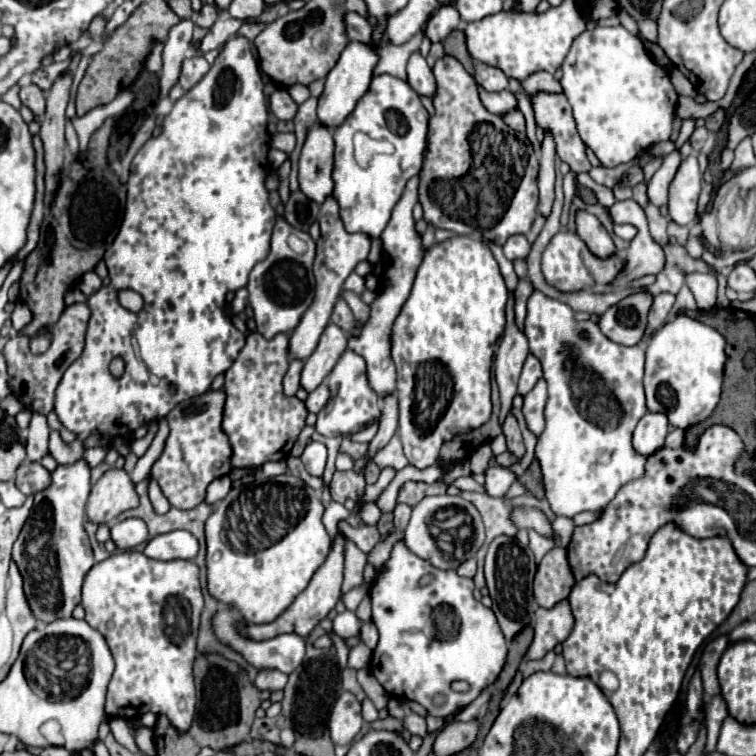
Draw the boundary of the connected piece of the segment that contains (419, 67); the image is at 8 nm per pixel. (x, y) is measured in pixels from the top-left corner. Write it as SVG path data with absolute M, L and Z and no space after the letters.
M414 52L408 60L408 84L424 96L432 96L434 88L436 88L436 80L434 74L430 70L430 66L426 64L426 58L420 52Z

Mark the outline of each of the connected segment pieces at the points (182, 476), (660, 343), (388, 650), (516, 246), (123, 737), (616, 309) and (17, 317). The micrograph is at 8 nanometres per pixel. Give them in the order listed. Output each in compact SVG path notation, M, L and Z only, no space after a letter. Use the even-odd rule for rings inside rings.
M208 390L202 396L180 402L168 416L170 434L164 452L152 466L152 478L158 480L162 494L176 508L196 508L204 502L206 488L214 478L226 476L230 468L230 444L220 428L224 408L224 392Z
M680 312L674 320L666 322L648 342L646 348L646 406L652 412L664 412L672 426L688 428L706 420L720 400L722 372L726 362L726 340L724 336L700 322Z
M398 542L386 562L386 572L374 580L370 598L372 598L372 622L380 632L380 642L372 652L374 664L370 662L370 672L382 684L382 688L394 698L406 698L422 704L432 716L450 716L450 712L458 712L474 702L484 688L494 686L498 674L504 668L508 644L496 622L496 616L490 608L478 602L472 596L474 582L470 578L460 578L454 570L438 570L430 566L426 560L414 556L404 542ZM422 576L432 576L426 586L420 586ZM466 680L470 684L468 692L454 692L450 682ZM436 694L446 696L446 704L436 708L432 698Z
M510 236L504 244L504 256L508 260L518 260L518 258L526 258L526 254L530 252L530 244L526 240L526 236Z
M112 718L112 720L110 720L110 728L112 728L114 738L116 738L120 744L124 744L130 752L138 752L136 744L134 744L132 730L130 730L130 726L128 726L128 722L126 722L124 718Z
M634 294L624 300L620 300L616 306L608 308L600 316L600 330L614 342L624 346L634 346L640 342L644 328L646 328L646 316L652 306L650 294Z
M18 302L18 304L16 304L16 308L14 308L12 316L10 316L12 326L14 326L18 332L20 332L20 330L24 330L24 328L32 322L32 318L34 318L32 310L30 310L26 304L22 304L22 302Z

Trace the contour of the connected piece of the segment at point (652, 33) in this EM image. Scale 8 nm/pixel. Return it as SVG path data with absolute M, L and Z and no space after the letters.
M642 20L642 22L638 22L638 26L640 26L642 36L644 36L648 42L658 42L658 28L656 28L656 22L652 22L652 20Z

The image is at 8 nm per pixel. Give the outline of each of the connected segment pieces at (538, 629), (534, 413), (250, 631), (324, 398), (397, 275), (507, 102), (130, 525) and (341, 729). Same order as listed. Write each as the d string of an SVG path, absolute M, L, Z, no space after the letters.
M568 600L558 602L554 608L538 608L534 614L534 642L528 648L526 658L538 660L550 652L556 644L562 644L572 630L572 612Z
M538 380L538 384L524 396L522 406L528 430L536 436L544 430L544 404L546 404L546 380Z
M338 532L336 538L334 538L334 542L332 542L332 550L330 550L328 558L316 570L316 574L312 576L308 588L292 602L292 606L284 614L280 614L274 622L268 622L268 624L248 624L248 628L244 630L244 634L250 636L250 638L254 638L254 640L266 640L266 638L274 638L274 636L286 634L286 632L296 632L298 636L306 638L320 624L320 620L324 620L328 616L328 612L340 600L342 578L344 578L344 548L346 548L346 538L344 538L344 534Z
M322 382L314 392L310 392L308 400L306 400L306 408L310 412L318 412L326 406L326 402L330 400L330 388L326 386L326 382Z
M416 176L408 180L402 198L394 206L394 212L392 212L388 226L384 228L384 232L380 236L384 242L384 252L390 254L390 258L392 258L386 272L382 274L382 286L380 288L384 288L384 290L374 300L370 320L364 324L362 332L358 336L348 338L348 348L366 360L368 382L370 382L370 388L378 394L378 398L386 398L386 396L396 392L396 368L394 368L394 362L390 358L390 326L396 320L400 306L406 302L410 288L412 288L412 282L414 282L416 268L422 262L420 236L414 230L414 218L412 218L414 204L416 204Z
M478 86L478 94L480 94L480 100L482 100L482 106L492 112L492 114L506 114L508 110L514 110L518 104L516 104L516 98L510 90L500 90L500 92L486 92L482 90L482 86Z
M128 518L110 526L110 538L118 550L132 550L148 540L148 530L140 518Z
M342 692L330 714L330 737L334 744L350 744L360 732L364 720L360 702L352 692Z

